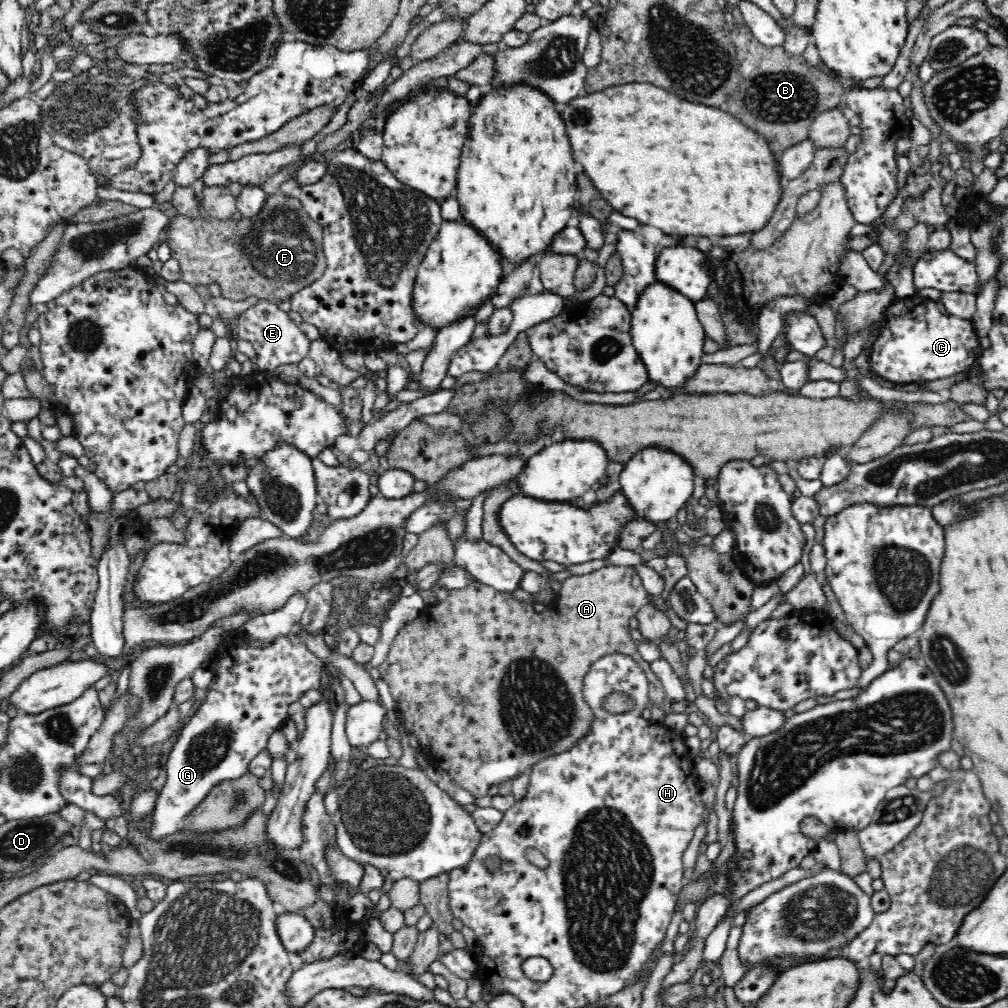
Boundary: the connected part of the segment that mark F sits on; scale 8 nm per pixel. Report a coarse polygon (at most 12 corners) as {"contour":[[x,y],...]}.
{"contour":[[279,191],[254,219],[172,214],[184,282],[276,303],[322,278],[322,226]]}

